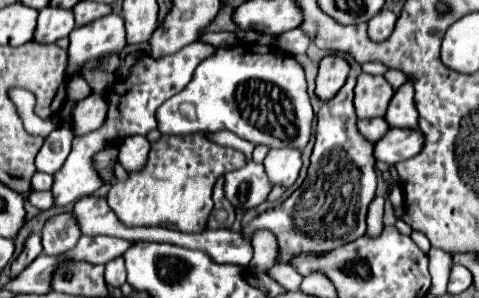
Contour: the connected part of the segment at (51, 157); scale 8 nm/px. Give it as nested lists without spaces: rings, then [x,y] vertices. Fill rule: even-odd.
[[[67,100],[65,106],[59,110],[61,124],[45,138],[41,150],[39,150],[39,154],[37,154],[35,158],[37,171],[55,174],[55,172],[63,166],[65,158],[67,158],[71,151],[74,137],[69,120],[71,116],[73,116],[75,106],[77,106],[75,100]],[[65,116],[67,116],[67,118],[65,118]]]

